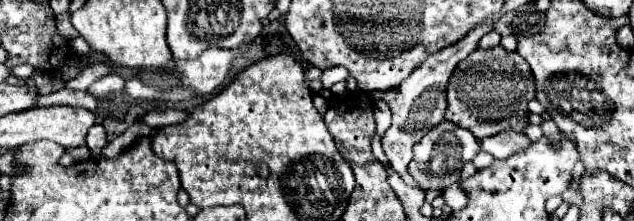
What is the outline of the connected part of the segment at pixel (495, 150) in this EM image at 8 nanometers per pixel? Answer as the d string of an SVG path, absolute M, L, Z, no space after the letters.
M514 130L498 132L494 136L488 136L488 138L480 140L482 150L488 152L488 154L492 154L498 160L508 158L510 154L522 150L522 146L526 146L526 144L530 144L530 140L522 132L514 132Z

